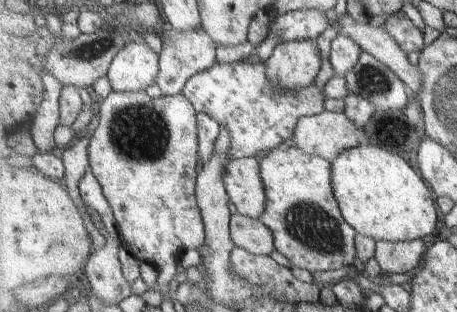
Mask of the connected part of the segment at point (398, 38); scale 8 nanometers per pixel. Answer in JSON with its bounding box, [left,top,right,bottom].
[384,16,425,54]

